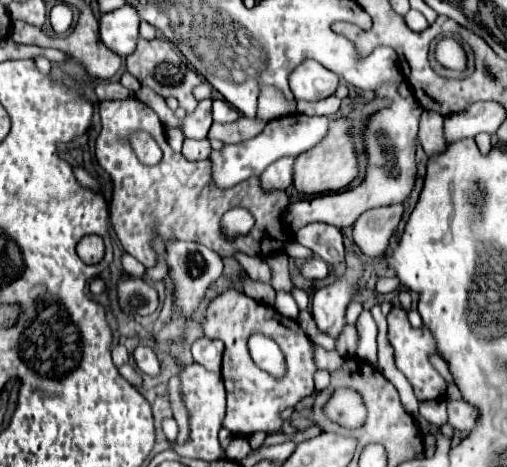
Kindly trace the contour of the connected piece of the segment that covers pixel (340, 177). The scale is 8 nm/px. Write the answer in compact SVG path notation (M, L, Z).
M338 119L330 121L330 133L322 143L314 145L310 151L304 151L294 161L294 189L302 195L320 195L320 193L336 193L350 185L358 175L358 161L354 155L354 145L348 135L348 121Z

